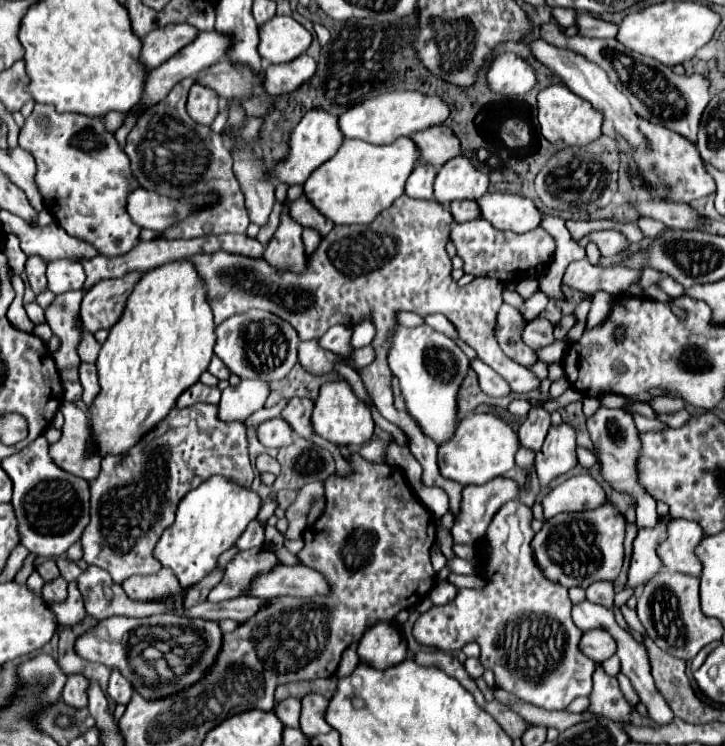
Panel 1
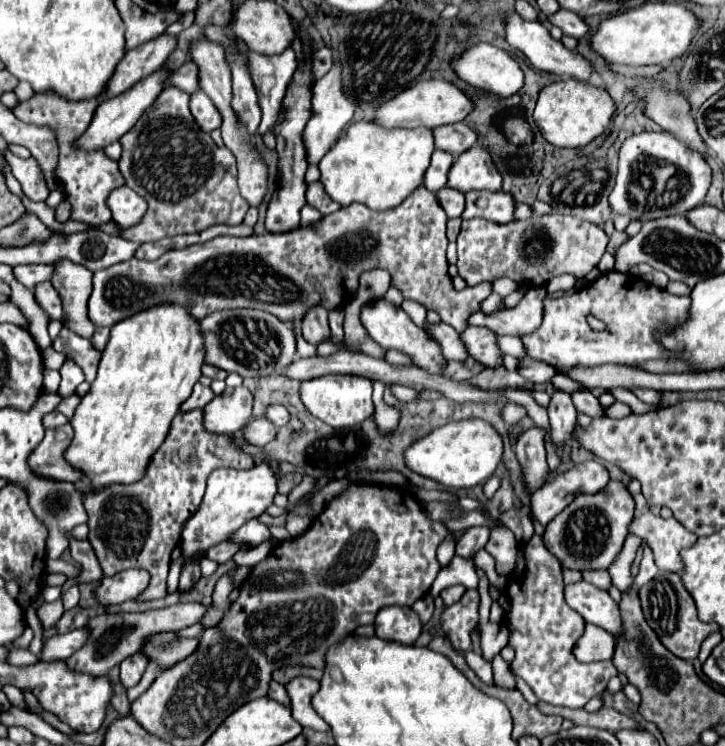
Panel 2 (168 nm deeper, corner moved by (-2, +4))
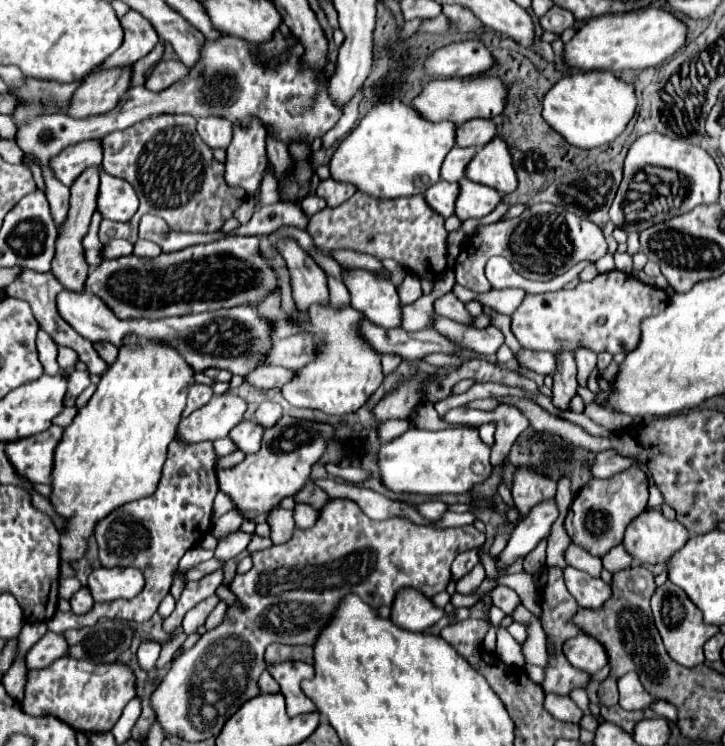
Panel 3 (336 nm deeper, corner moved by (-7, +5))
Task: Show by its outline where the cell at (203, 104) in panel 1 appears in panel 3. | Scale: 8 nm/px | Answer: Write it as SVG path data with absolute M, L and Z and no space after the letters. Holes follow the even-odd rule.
M222 116L198 118L198 134L212 150L228 148L230 136L232 136L232 124L230 124L230 120L222 118Z

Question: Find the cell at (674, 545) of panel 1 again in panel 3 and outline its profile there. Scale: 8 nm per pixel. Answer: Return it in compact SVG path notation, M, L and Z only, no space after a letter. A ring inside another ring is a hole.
M644 510L626 530L624 546L638 564L668 564L670 558L690 540L690 532L678 520L666 520L658 510Z

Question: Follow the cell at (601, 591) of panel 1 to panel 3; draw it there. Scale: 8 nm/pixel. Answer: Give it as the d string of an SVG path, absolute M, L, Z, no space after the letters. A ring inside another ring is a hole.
M570 544L570 548L566 550L566 562L568 562L568 566L588 572L594 578L600 578L600 574L602 574L602 560L596 556L590 556L590 552L586 552L584 548L578 548L574 544Z

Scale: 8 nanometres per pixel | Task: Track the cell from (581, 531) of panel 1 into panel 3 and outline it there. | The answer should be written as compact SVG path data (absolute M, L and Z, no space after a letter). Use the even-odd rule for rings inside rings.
M632 466L608 480L590 480L574 496L574 502L570 504L570 510L564 520L564 528L572 544L584 548L592 556L602 558L614 546L622 544L628 524L644 512L646 502L648 502L648 478L638 466Z

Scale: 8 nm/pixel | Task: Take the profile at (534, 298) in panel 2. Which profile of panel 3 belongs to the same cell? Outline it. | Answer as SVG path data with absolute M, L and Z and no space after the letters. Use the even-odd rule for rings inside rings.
M448 292L444 296L440 296L436 302L434 302L434 310L444 316L444 318L450 318L458 324L464 324L464 326L472 326L474 324L474 316L470 316L470 312L466 312L466 306L462 300L456 298L454 292Z

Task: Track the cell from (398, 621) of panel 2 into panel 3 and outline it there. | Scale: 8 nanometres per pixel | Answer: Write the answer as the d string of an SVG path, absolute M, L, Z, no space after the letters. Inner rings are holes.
M404 588L398 592L392 604L390 620L410 632L424 632L432 624L436 624L444 616L444 610L436 608L426 596L420 592L414 592L412 588Z

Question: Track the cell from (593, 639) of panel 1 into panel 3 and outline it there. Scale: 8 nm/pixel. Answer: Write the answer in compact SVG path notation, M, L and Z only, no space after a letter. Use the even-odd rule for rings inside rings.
M588 634L568 640L568 644L564 644L564 652L570 664L574 664L580 670L592 672L592 674L596 674L608 664L608 654L606 654L604 644Z

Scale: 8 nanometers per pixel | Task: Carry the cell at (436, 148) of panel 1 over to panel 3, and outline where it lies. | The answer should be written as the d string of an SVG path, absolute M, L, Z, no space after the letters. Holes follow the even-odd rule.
M468 120L456 126L456 144L482 148L494 138L494 134L496 134L496 126L492 120Z

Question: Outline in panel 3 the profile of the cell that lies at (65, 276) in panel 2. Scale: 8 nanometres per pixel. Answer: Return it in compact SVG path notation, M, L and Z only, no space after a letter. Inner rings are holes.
M86 168L82 176L70 186L70 210L66 216L66 222L58 230L58 240L56 240L56 256L52 260L52 272L56 280L70 292L82 292L84 290L84 280L88 276L88 262L84 256L82 248L82 238L88 232L92 212L96 210L96 198L98 198L98 168Z

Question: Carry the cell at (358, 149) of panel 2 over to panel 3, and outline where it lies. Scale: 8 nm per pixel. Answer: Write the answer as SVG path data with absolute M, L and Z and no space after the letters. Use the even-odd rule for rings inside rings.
M392 100L390 104L374 106L362 120L358 120L354 130L340 142L340 146L332 154L330 172L334 180L352 184L356 186L356 190L380 200L424 194L430 186L434 186L440 180L440 166L452 146L454 146L454 124L448 122L434 124L422 120L410 106Z

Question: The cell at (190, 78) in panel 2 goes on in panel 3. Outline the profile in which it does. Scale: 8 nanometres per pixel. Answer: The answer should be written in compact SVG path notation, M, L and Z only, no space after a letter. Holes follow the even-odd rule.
M168 60L168 62L158 62L150 76L146 78L146 88L152 92L162 92L176 84L178 80L184 80L188 74L188 68L180 60Z

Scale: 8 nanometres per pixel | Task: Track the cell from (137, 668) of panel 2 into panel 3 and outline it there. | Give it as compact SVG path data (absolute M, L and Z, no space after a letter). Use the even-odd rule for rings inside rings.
M142 642L138 652L136 652L140 668L146 670L146 672L154 670L156 662L158 662L158 654L160 654L160 646L156 642Z

